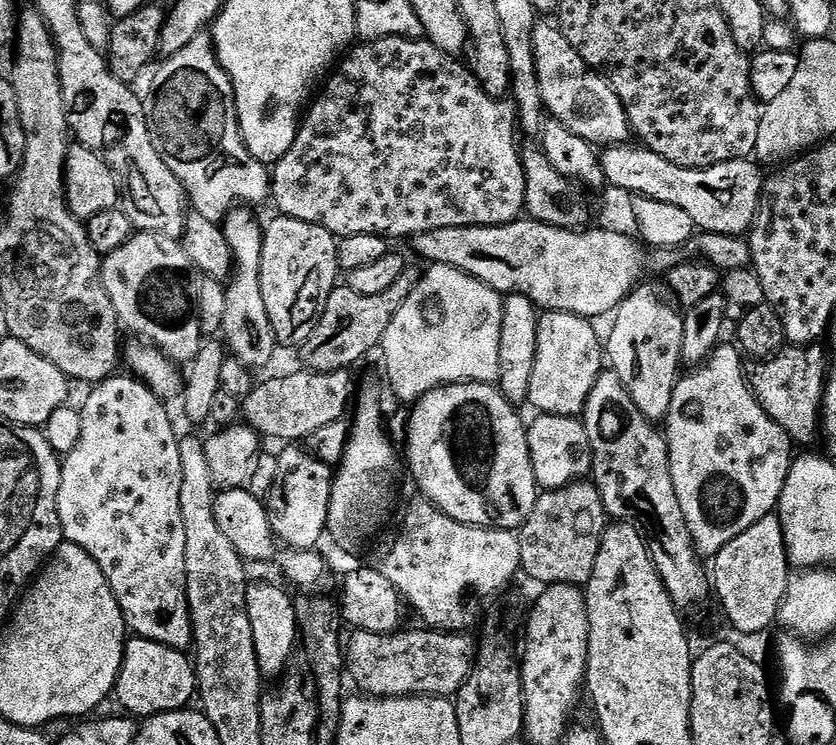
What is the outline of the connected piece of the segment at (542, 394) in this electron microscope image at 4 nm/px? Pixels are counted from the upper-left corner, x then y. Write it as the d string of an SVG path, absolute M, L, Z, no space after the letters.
M544 312L538 326L538 352L534 358L534 374L530 377L530 390L527 403L533 404L540 414L549 416L579 417L584 411L584 403L594 388L594 382L602 371L602 340L596 337L592 329L593 321L583 316L566 314L565 312Z

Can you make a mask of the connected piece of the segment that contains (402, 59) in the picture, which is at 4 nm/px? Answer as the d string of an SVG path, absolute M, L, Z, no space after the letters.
M391 36L381 40L357 43L339 61L338 67L327 77L327 80L328 85L324 88L324 96L317 95L311 101L310 107L303 113L290 150L286 150L284 157L271 169L270 196L273 201L276 199L276 204L280 207L277 208L279 215L298 218L314 226L322 226L330 230L337 238L354 234L411 238L417 236L419 232L442 230L446 226L502 226L513 224L515 220L521 219L525 211L524 166L521 151L516 150L516 140L513 136L514 130L517 131L518 128L517 105L504 98L487 96L481 90L476 77L457 57L438 50L438 46L434 46L427 38L407 40Z

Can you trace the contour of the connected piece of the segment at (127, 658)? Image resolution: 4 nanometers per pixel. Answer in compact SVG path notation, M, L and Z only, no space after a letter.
M131 637L124 647L123 666L114 694L127 713L136 718L147 718L162 712L183 711L197 693L195 667L181 649L168 647L150 639Z

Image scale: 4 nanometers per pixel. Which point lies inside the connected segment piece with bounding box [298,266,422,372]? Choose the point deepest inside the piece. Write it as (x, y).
(352, 324)

